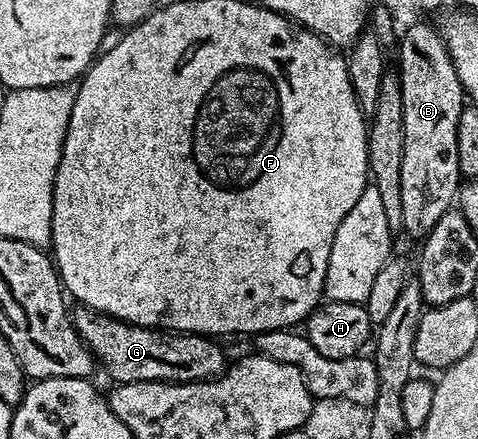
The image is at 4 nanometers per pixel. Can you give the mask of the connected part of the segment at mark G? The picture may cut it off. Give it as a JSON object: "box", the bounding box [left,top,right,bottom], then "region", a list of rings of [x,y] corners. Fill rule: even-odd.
{"box":[70,306,226,384],"region":[[[83,306],[73,307],[70,315],[76,332],[84,339],[84,345],[92,352],[99,367],[104,367],[113,376],[116,384],[147,380],[189,384],[199,380],[214,380],[226,371],[224,352],[213,337],[143,328]]]}

